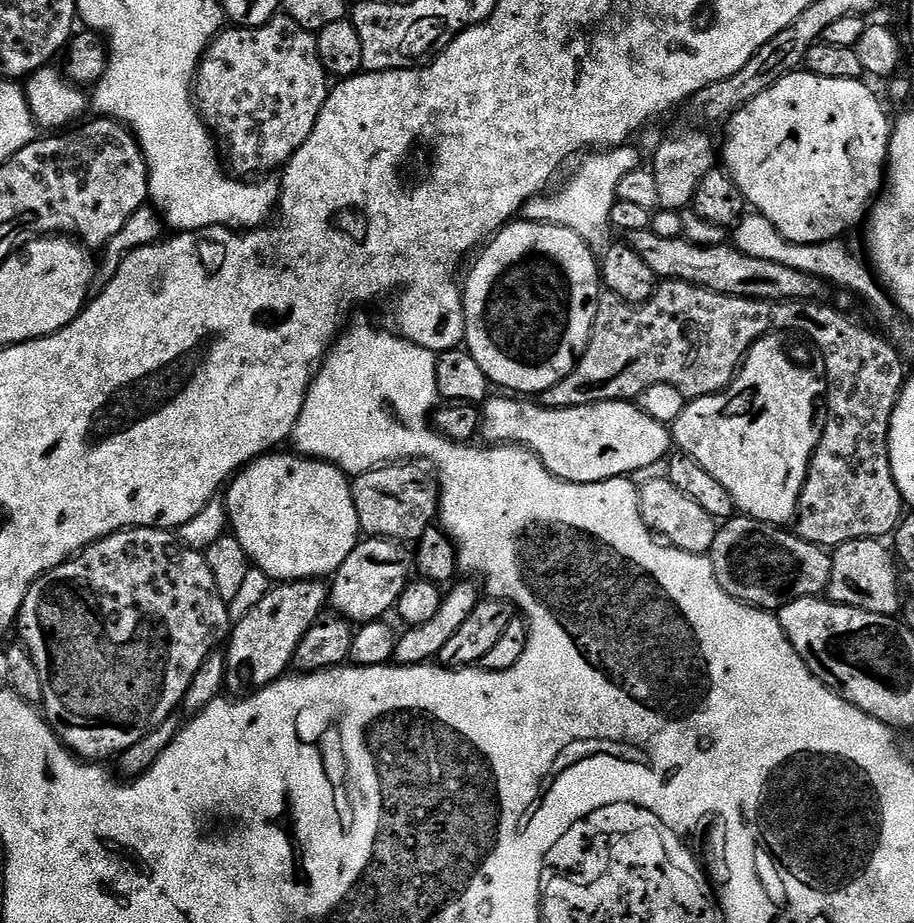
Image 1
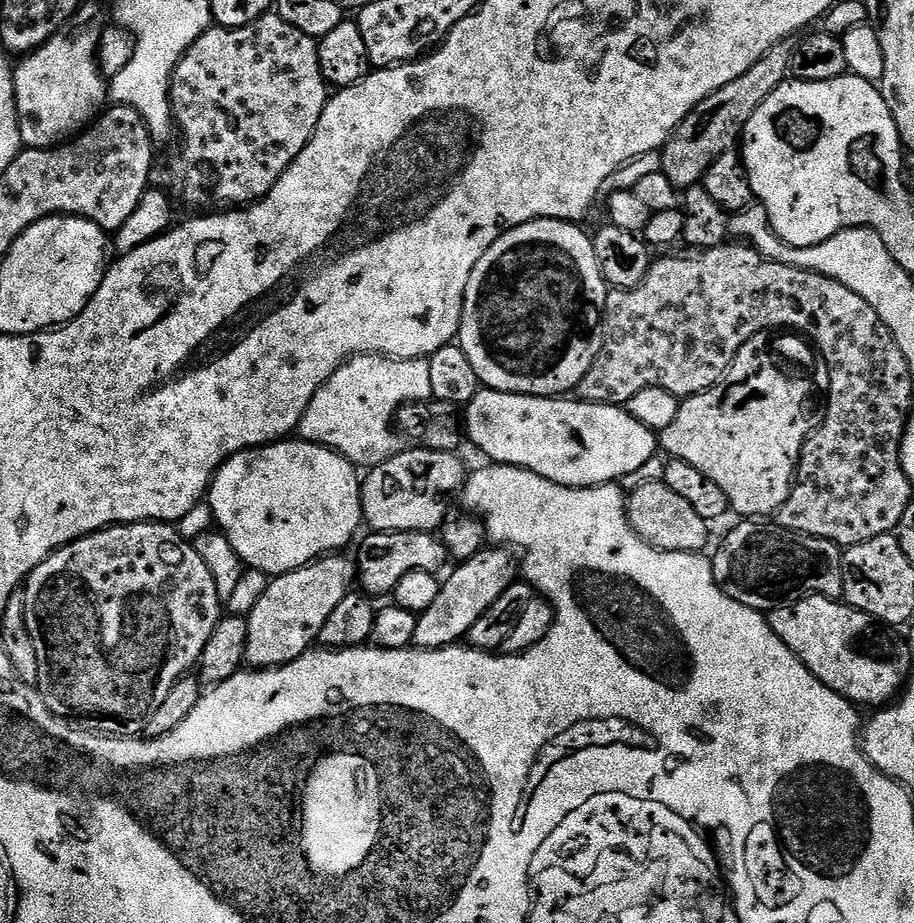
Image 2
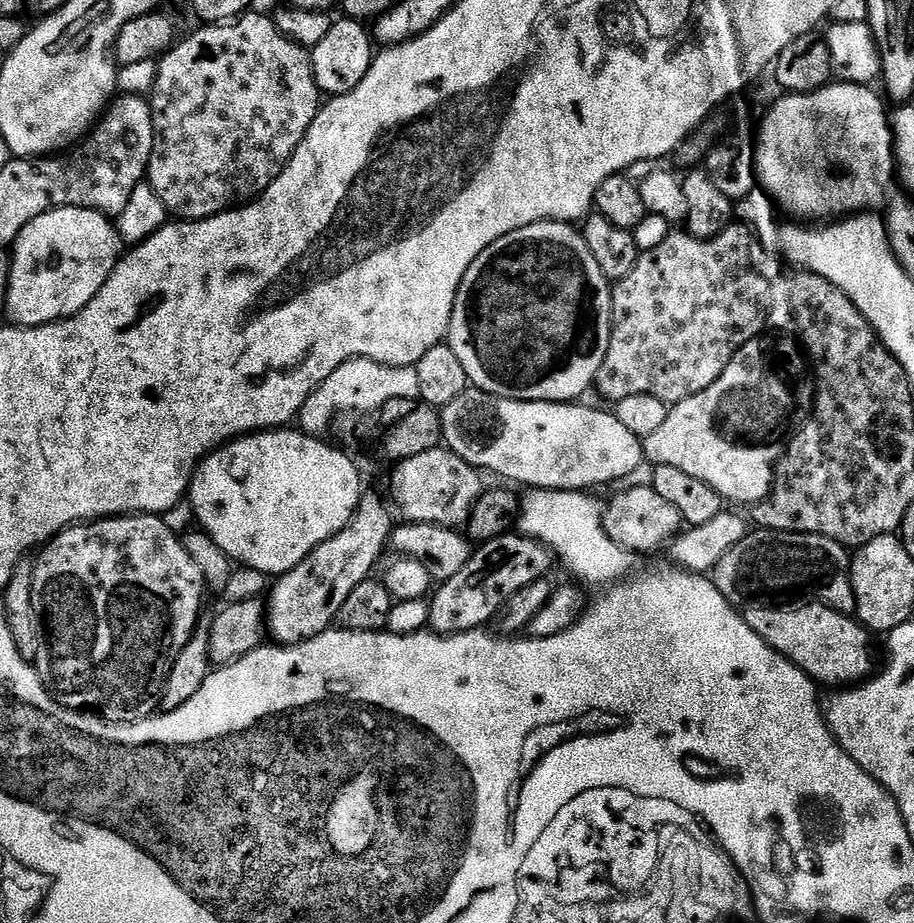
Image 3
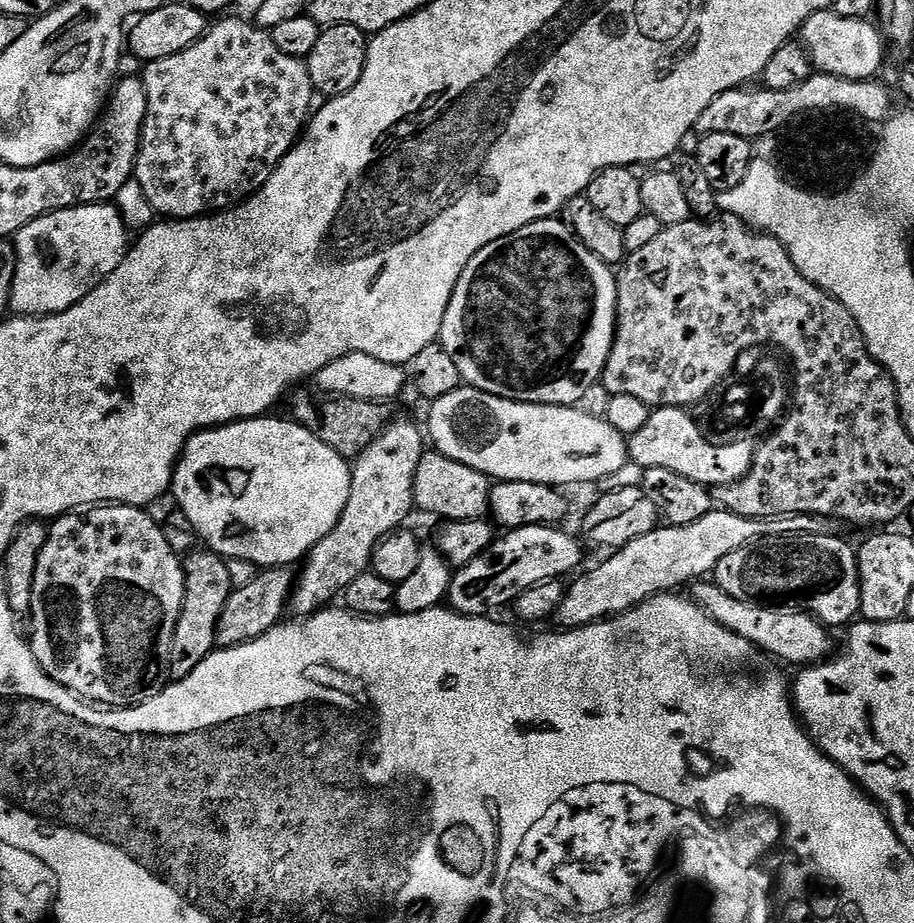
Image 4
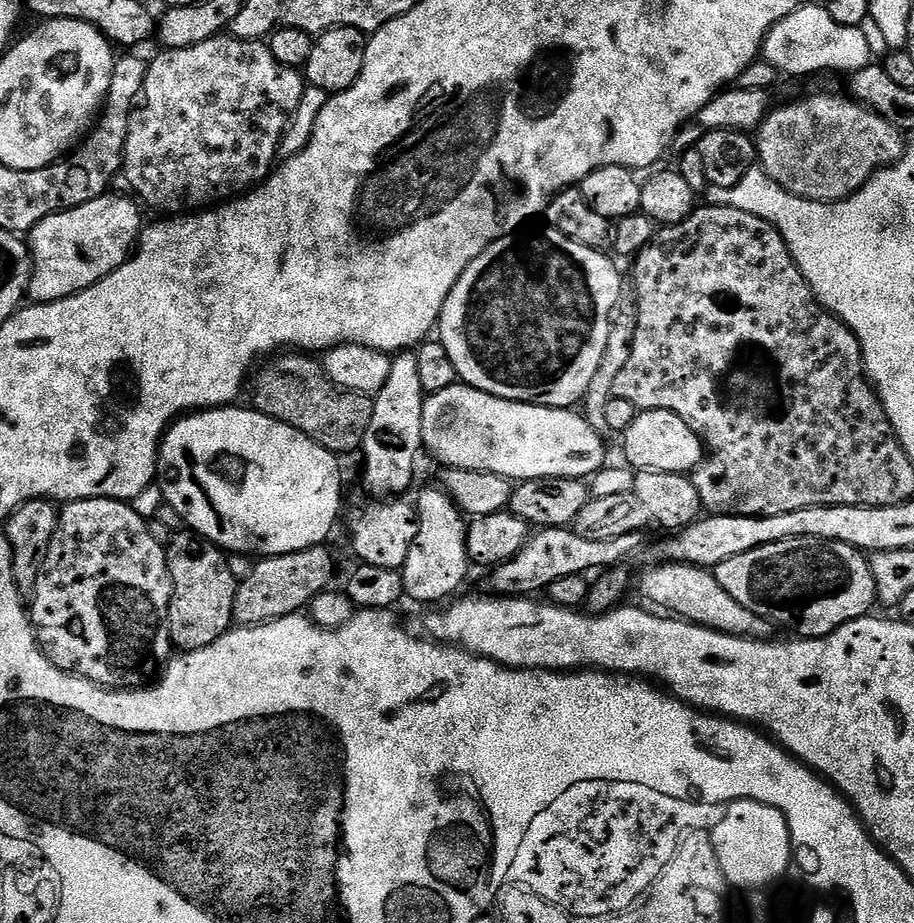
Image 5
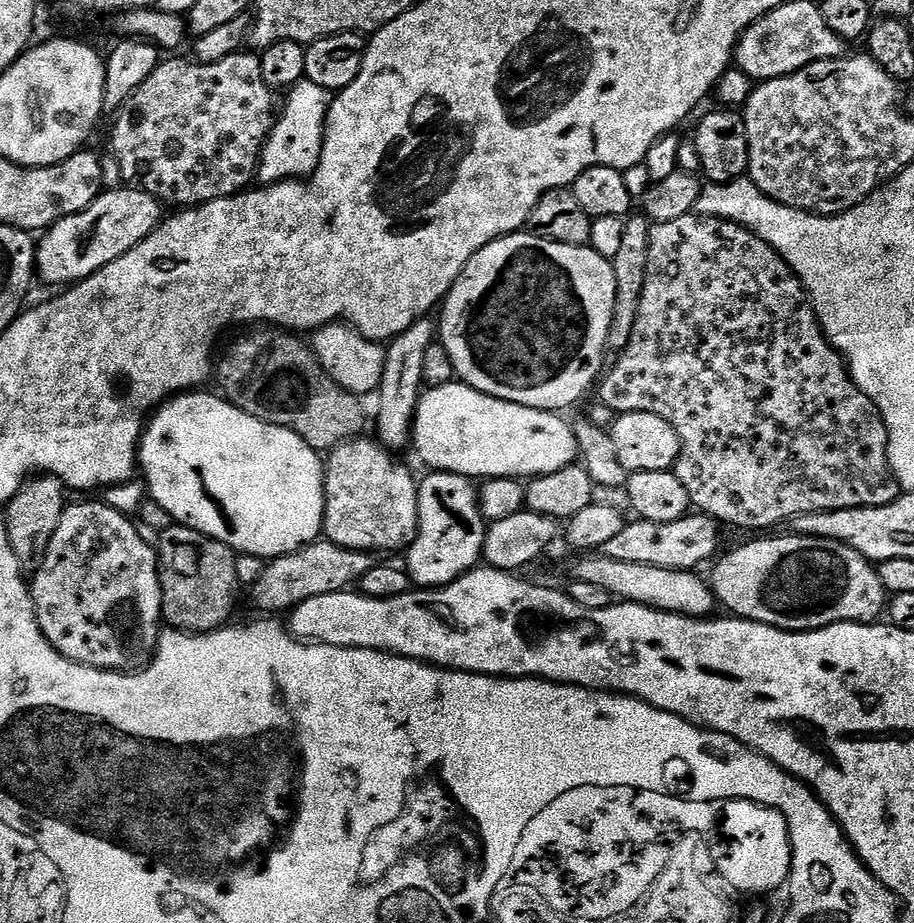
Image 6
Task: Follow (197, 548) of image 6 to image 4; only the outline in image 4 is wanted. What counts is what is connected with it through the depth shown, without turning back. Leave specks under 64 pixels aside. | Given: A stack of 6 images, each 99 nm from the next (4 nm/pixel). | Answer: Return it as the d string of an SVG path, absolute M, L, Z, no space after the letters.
M193 550L183 557L186 594L182 602L182 614L174 630L174 642L170 646L168 671L173 681L186 678L217 647L216 631L233 586L230 582L228 560L211 550Z

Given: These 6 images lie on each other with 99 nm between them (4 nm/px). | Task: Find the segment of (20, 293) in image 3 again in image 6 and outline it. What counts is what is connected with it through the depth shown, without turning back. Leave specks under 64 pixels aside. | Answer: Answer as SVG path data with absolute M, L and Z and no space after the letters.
M135 186L119 187L113 192L101 191L100 195L96 197L96 201L85 212L62 218L39 237L41 240L38 240L36 249L36 272L39 279L41 276L48 284L64 284L60 286L79 284L80 281L90 278L90 274L102 270L102 266L114 262L114 258L122 258L122 254L126 254L126 250L134 250L134 246L138 246L138 242L145 240L150 233L160 227L162 223L161 201Z

